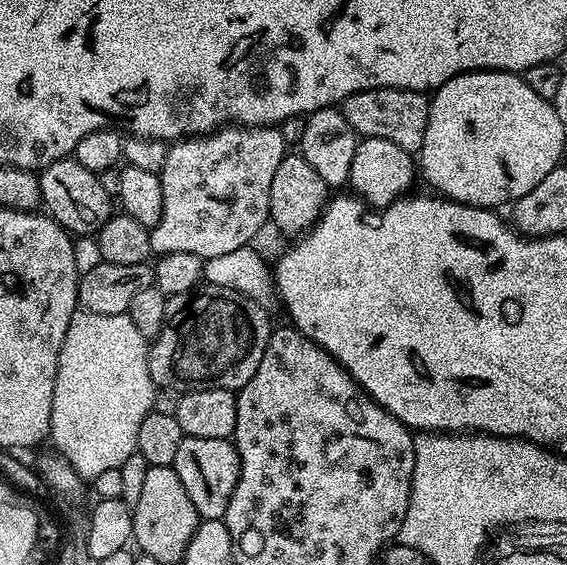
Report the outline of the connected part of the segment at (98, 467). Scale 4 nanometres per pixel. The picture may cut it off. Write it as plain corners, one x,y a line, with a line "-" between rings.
84,310
74,312
71,322
67,326
67,334
63,338
63,346
59,350
57,359
57,377
55,378
55,394
53,395
53,405
51,406
51,426
49,427
49,436
53,440
52,447
63,458
67,458
69,465
80,474
82,481
92,482
99,474
104,474
106,470
115,470
131,458
131,454
137,451
137,439
139,438
139,425
142,424
143,418
154,411
153,392
155,385
151,374
149,373
149,344
143,334
135,327
135,322
127,314
91,314

